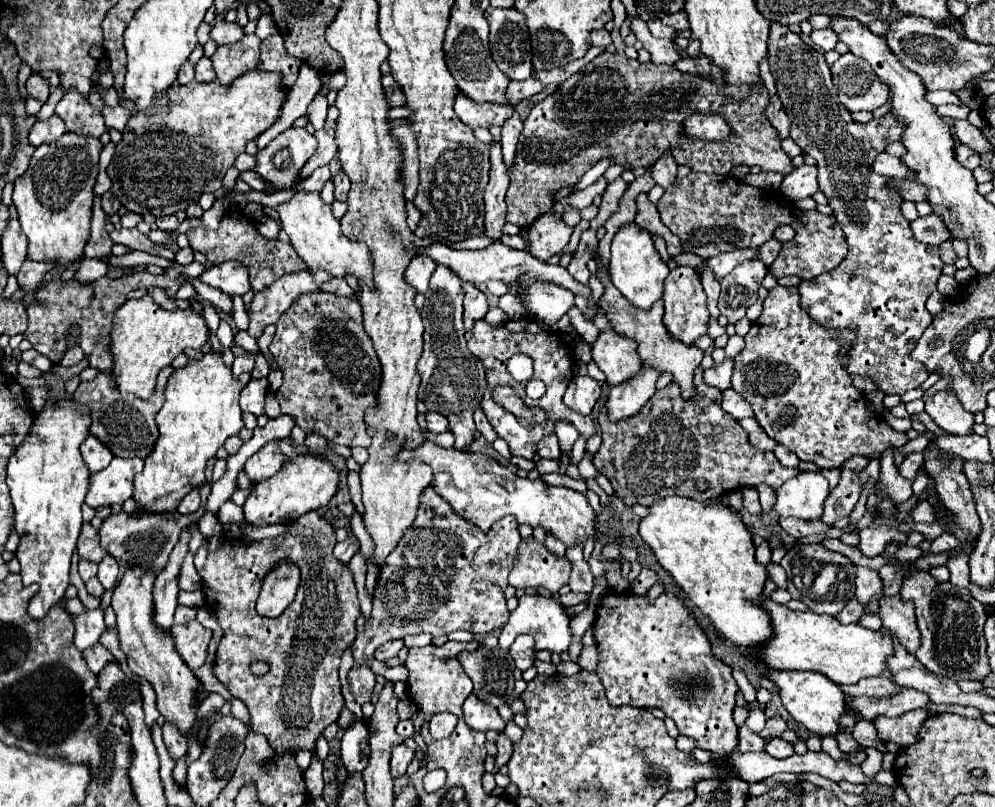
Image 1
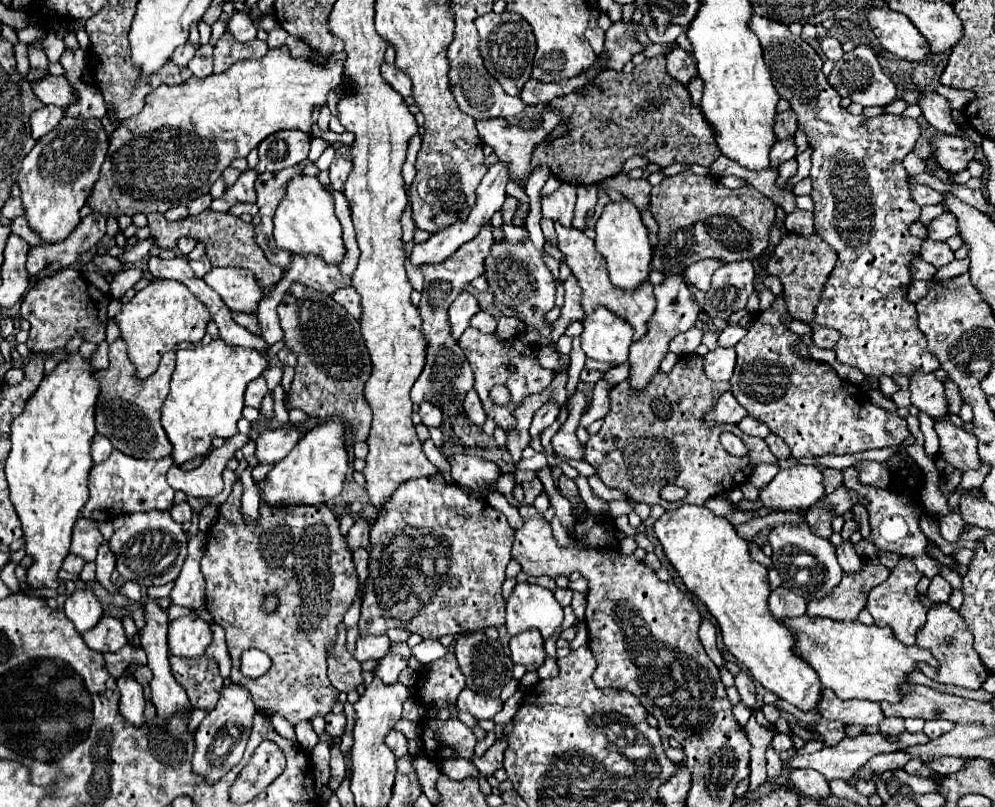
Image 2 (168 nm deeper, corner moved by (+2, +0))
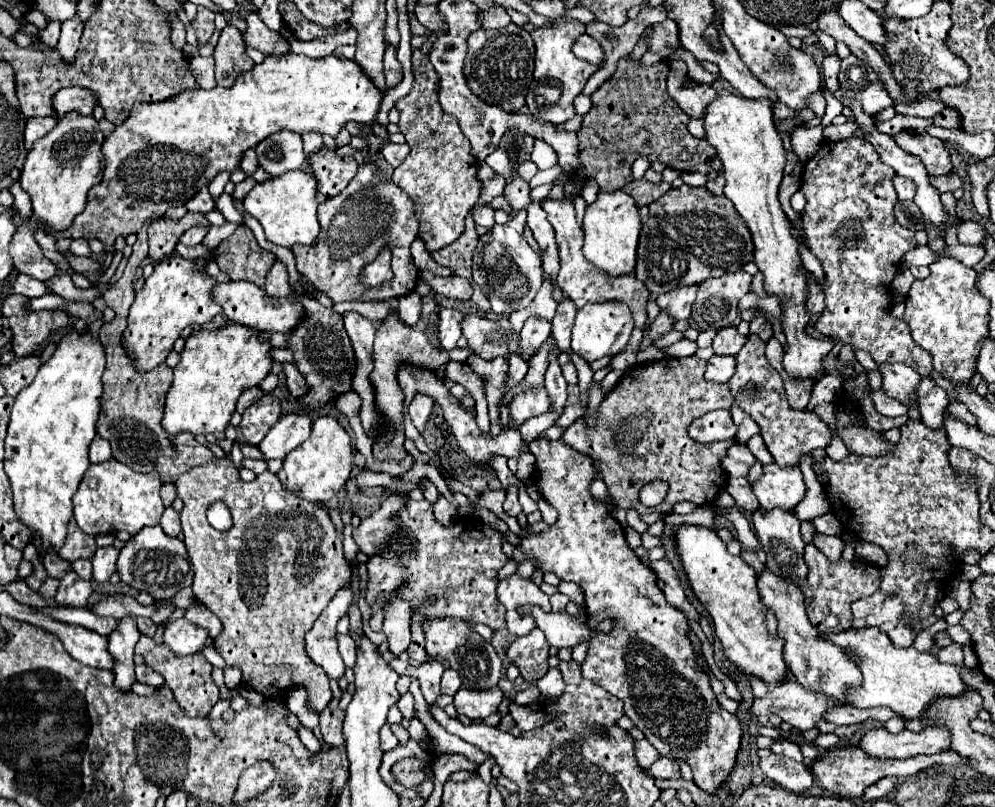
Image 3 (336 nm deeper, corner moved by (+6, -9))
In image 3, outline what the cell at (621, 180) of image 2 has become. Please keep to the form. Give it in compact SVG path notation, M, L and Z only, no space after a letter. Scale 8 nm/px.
M633 180L629 184L625 184L625 188L621 188L623 192L627 192L635 204L641 208L641 206L647 206L651 204L653 200L657 200L665 190L669 190L671 184L667 182L659 182L659 184L651 184L647 180Z

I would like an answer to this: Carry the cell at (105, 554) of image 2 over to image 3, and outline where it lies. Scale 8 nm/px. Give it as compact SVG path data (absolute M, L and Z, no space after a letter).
M105 546L105 548L97 548L95 556L93 556L93 580L95 582L107 582L111 578L111 574L115 572L115 562L117 562L119 550L113 546Z

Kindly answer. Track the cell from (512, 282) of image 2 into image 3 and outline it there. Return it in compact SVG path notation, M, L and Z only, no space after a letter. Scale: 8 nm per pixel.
M519 212L507 224L495 224L485 236L479 238L479 244L473 252L473 280L489 298L491 310L501 316L509 316L513 310L527 308L543 284L541 256L533 252L523 236L525 218L527 214Z

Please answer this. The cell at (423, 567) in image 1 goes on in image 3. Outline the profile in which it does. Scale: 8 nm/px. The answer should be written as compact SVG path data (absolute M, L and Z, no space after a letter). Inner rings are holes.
M425 498L419 500L419 502L407 500L405 506L403 506L401 510L397 510L397 512L391 516L391 522L397 526L397 532L395 532L393 540L391 540L389 544L381 544L381 550L383 550L383 552L377 554L377 556L371 556L369 562L367 562L367 590L365 590L365 598L367 598L367 604L369 604L369 606L371 606L371 604L377 604L379 608L385 608L385 596L389 596L389 592L393 592L393 588L397 588L399 584L405 582L405 584L407 584L407 586L405 586L405 600L409 600L409 606L413 608L413 612L415 612L415 610L423 612L423 614L425 614L425 620L429 620L429 616L455 616L455 618L467 620L469 624L485 624L485 626L489 626L491 630L501 630L501 628L505 628L505 606L499 604L497 594L495 594L495 590L497 590L497 572L507 564L507 556L503 554L503 534L501 534L501 532L493 530L491 526L487 526L485 522L481 522L481 520L475 518L475 516L471 516L471 522L469 522L467 518L457 518L451 526L443 526L443 524L439 524L437 518L433 516L433 506L431 506ZM401 548L415 548L413 552L409 552L409 556L405 556L405 564L397 564L397 550L401 550Z

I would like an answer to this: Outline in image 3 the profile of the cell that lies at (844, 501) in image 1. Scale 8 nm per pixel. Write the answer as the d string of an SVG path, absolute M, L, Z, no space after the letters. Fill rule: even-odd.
M811 542L807 544L805 548L805 562L809 566L809 574L807 574L807 582L801 584L801 592L805 596L805 604L807 604L807 616L809 616L809 622L819 630L819 632L843 632L843 630L849 630L851 628L851 620L853 620L853 614L851 614L851 604L863 596L871 596L877 588L879 588L879 582L881 576L879 576L879 566L871 564L871 562L865 562L863 564L863 570L859 572L855 564L833 564L831 560L825 558L825 554ZM827 616L837 616L839 624L835 628L827 628L825 626L825 618Z

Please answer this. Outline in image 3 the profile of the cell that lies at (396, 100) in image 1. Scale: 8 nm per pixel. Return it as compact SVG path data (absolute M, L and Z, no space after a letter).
M387 48L385 52L385 80L387 80L387 86L397 86L401 80L403 80L403 66L401 62L397 60L395 56L395 48Z

